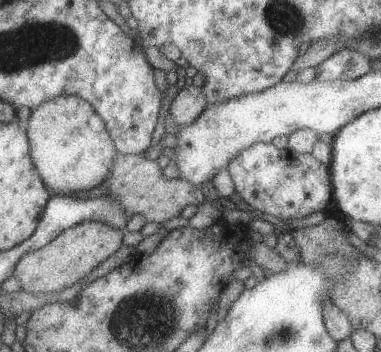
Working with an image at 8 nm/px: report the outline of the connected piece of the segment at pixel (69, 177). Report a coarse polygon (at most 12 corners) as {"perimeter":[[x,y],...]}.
{"perimeter":[[79,95],[31,111],[32,159],[57,195],[109,180],[119,150]]}

